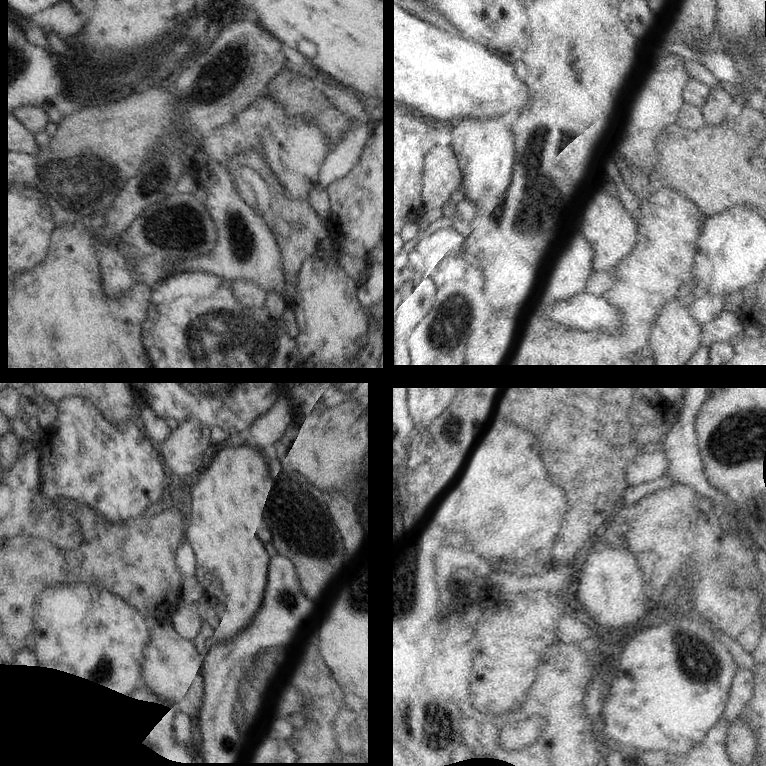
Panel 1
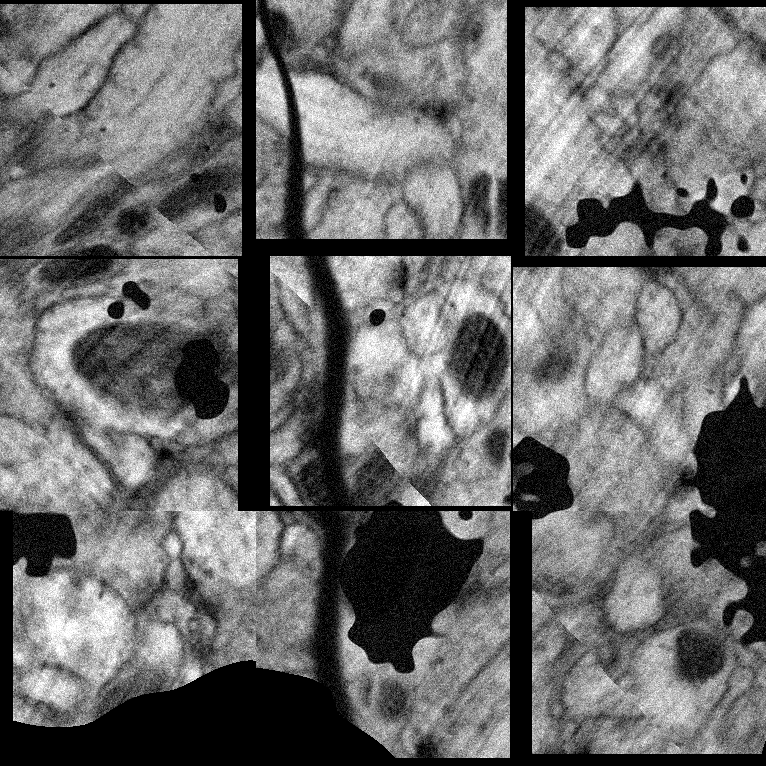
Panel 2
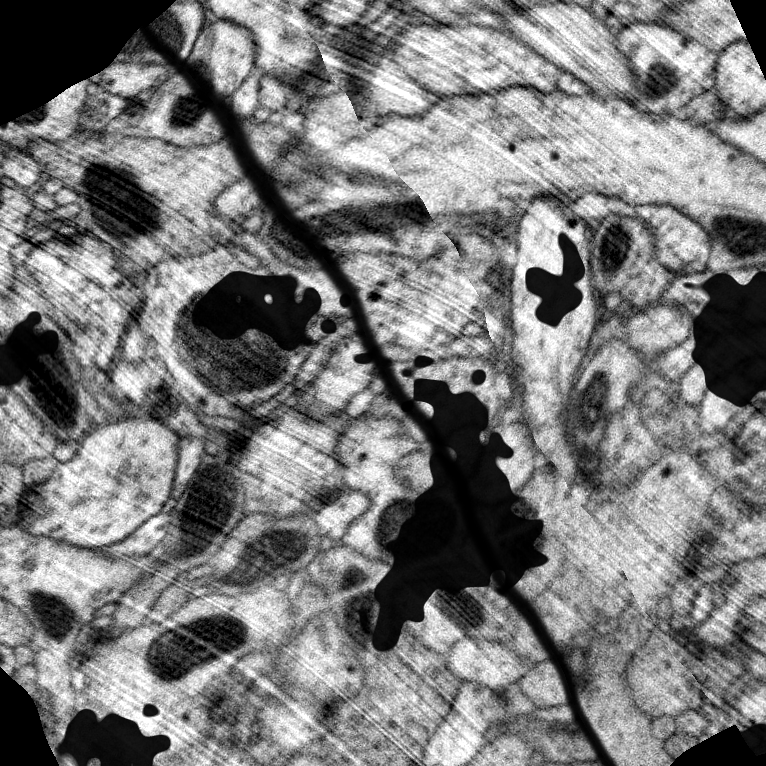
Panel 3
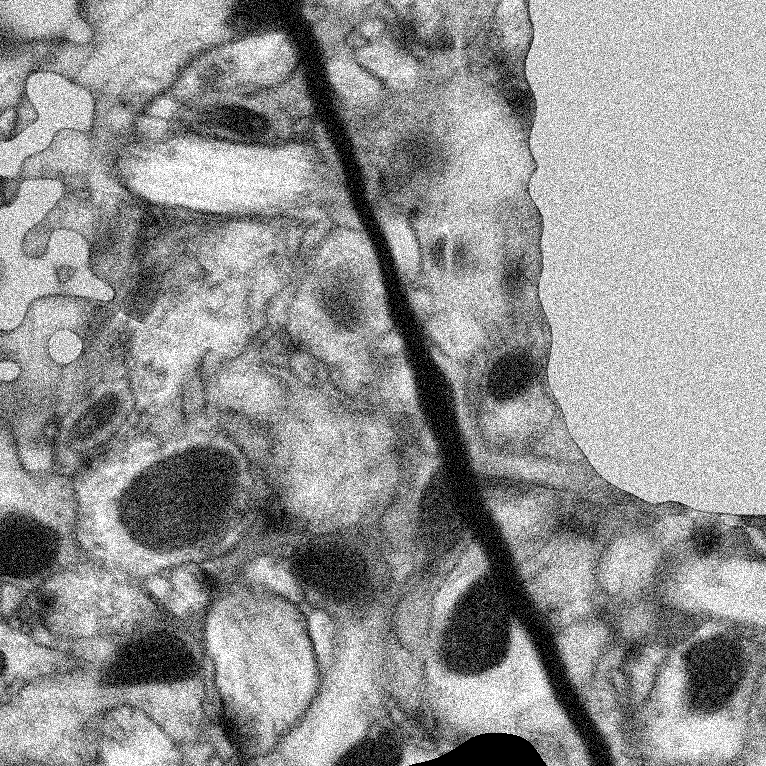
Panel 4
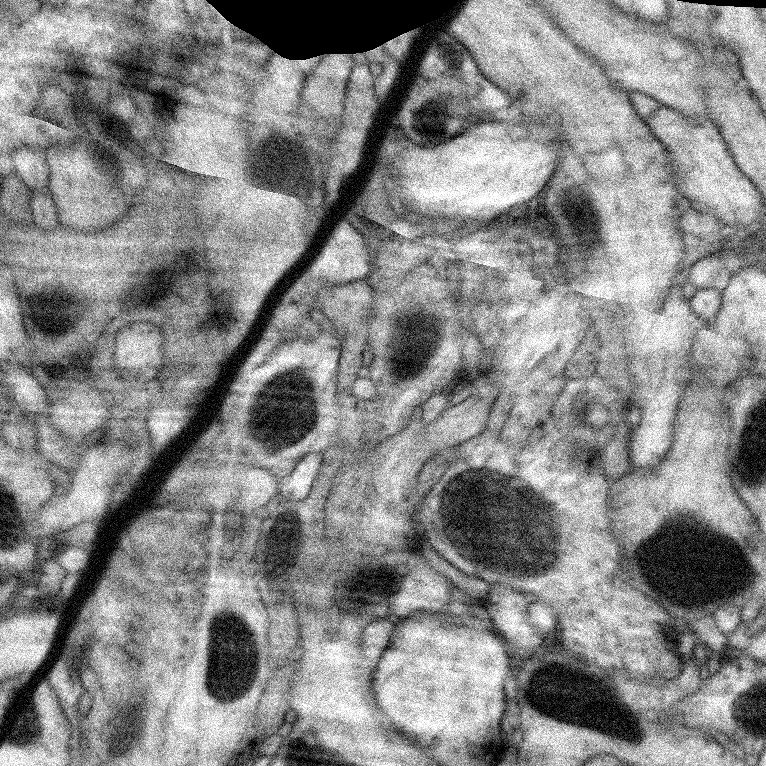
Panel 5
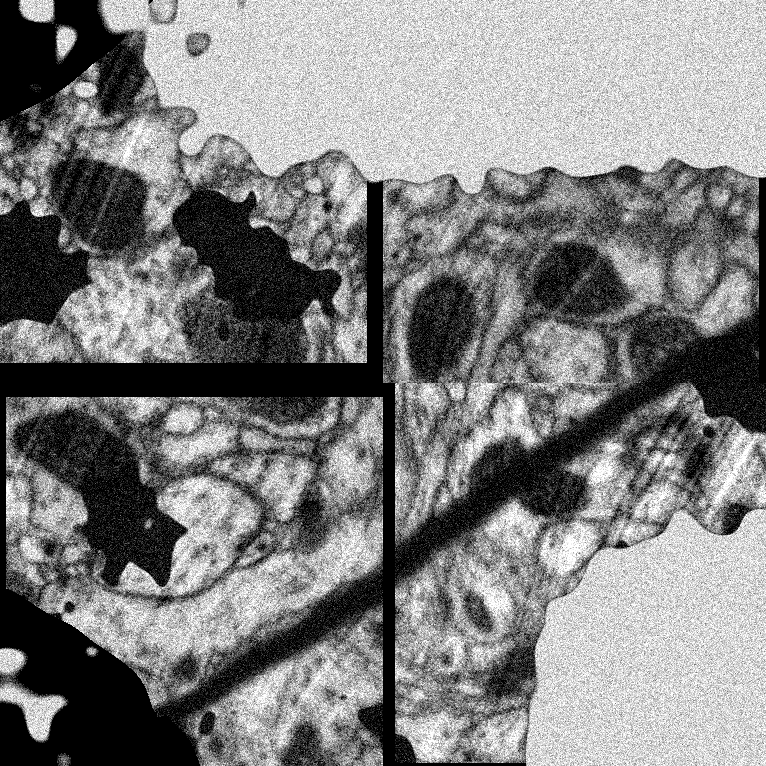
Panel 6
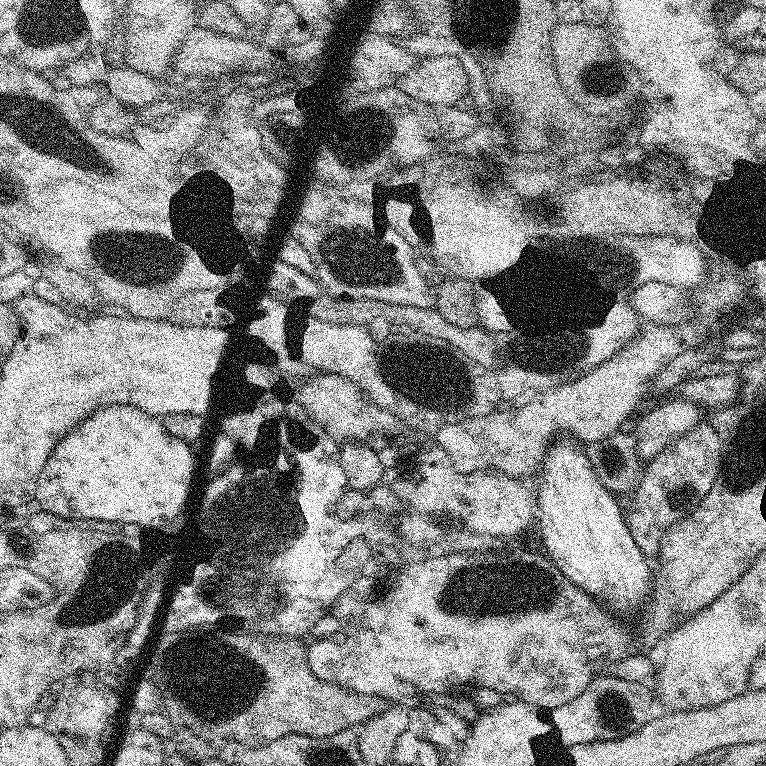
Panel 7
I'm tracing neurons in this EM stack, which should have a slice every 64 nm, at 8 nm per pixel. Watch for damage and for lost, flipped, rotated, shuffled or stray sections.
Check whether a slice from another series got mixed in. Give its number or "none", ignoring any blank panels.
none

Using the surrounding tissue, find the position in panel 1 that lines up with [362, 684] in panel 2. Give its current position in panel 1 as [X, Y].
[403, 712]

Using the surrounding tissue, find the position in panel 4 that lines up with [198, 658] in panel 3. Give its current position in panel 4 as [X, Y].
[502, 616]

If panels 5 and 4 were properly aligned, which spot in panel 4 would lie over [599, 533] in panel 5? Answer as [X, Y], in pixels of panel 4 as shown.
[86, 518]

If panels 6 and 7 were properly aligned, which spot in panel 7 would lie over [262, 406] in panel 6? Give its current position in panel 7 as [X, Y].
[217, 516]

